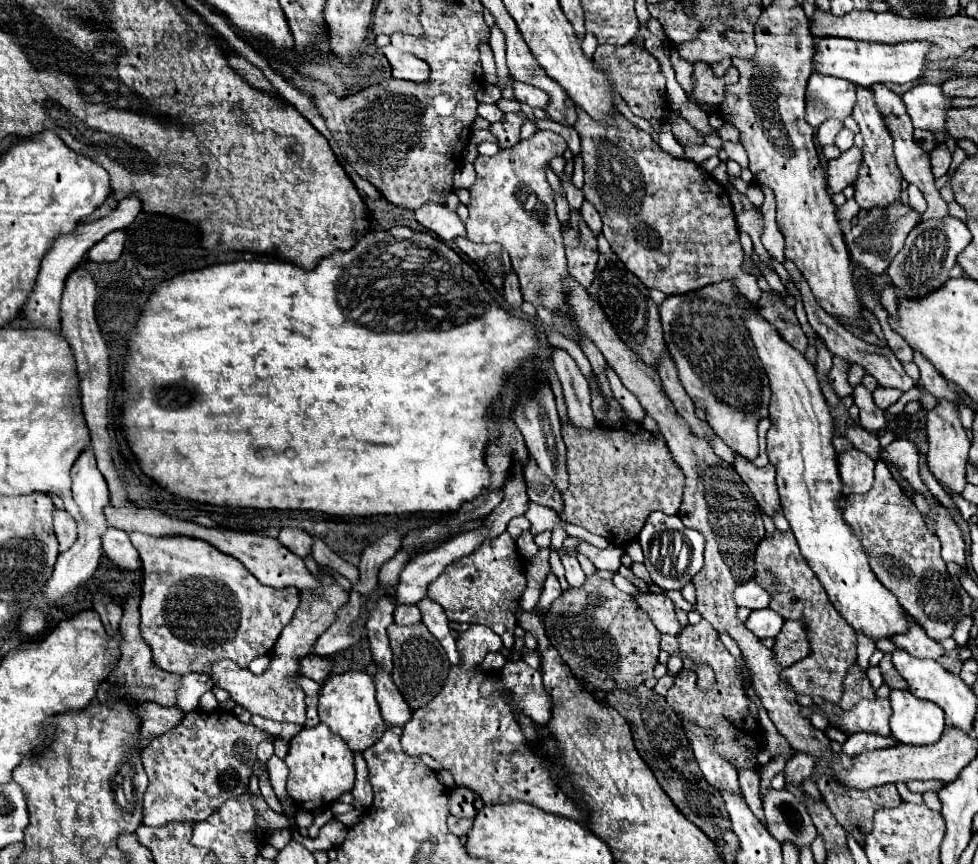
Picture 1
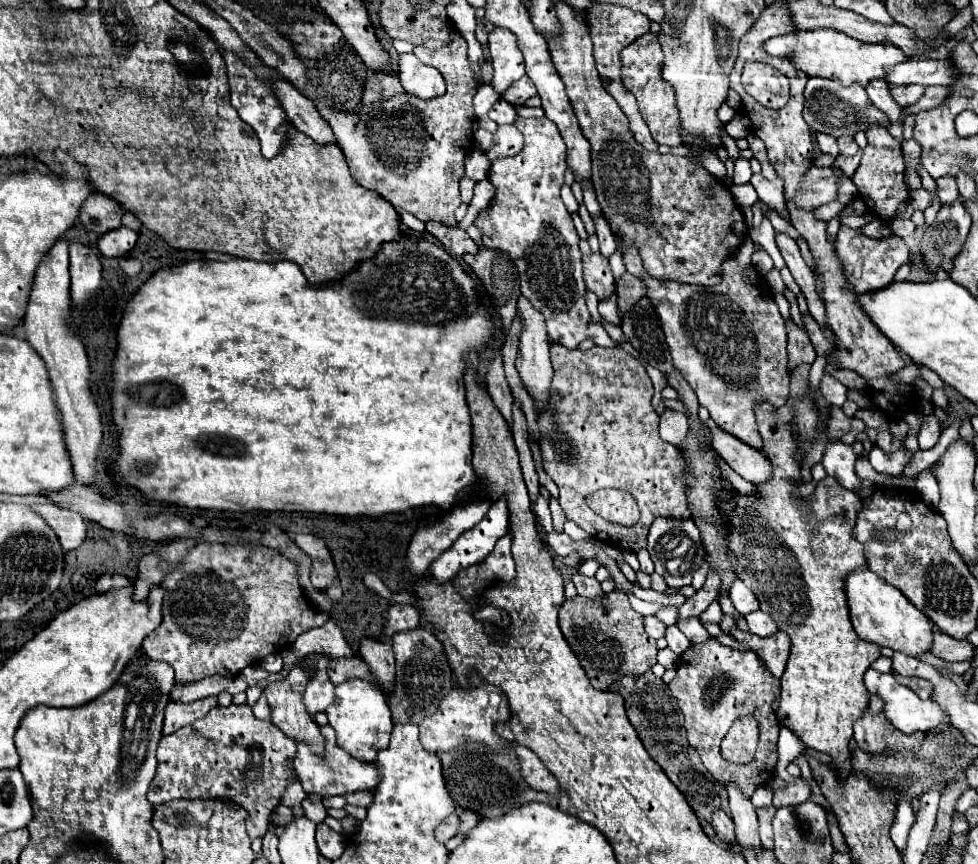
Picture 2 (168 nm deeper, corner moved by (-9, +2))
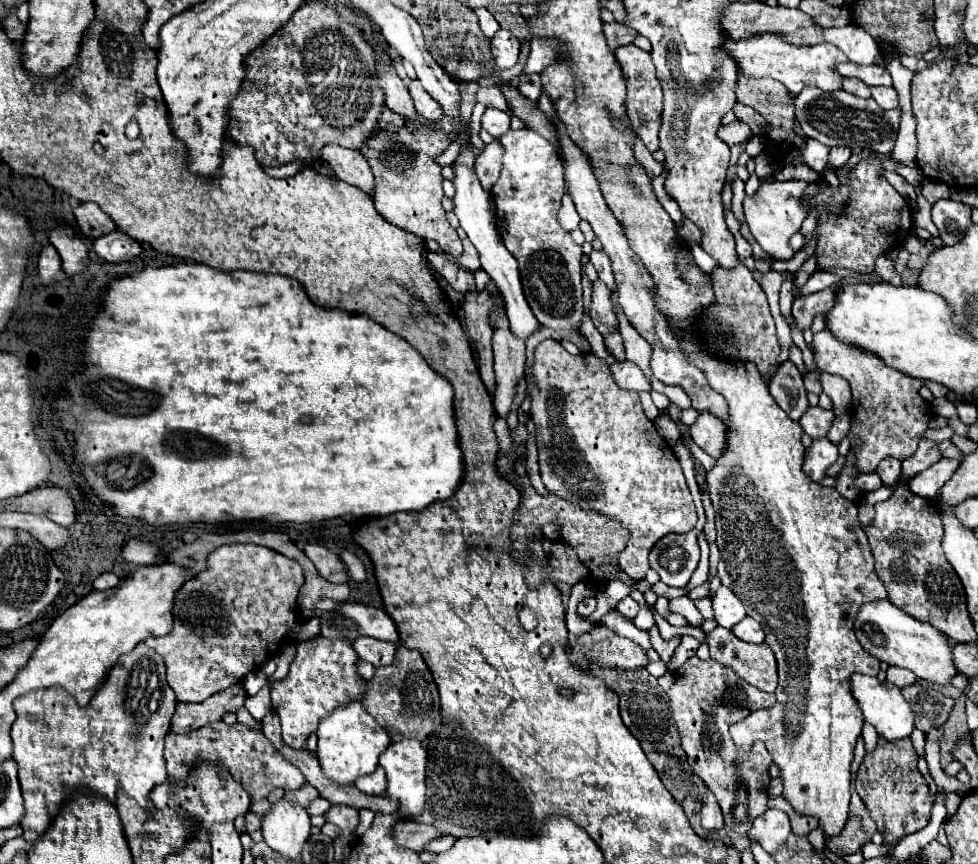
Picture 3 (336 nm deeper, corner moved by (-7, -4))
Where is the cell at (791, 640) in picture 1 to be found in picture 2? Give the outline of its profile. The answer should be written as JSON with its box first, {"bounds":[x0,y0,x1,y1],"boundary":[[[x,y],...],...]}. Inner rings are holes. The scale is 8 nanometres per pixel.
{"bounds":[730,626,788,678],"boundary":[[[732,626],[730,636],[736,638],[746,648],[754,650],[760,656],[760,660],[766,664],[766,668],[772,672],[774,678],[782,676],[786,660],[788,660],[788,636],[784,632],[776,632],[774,636],[760,638],[750,632],[740,630],[738,626]]]}

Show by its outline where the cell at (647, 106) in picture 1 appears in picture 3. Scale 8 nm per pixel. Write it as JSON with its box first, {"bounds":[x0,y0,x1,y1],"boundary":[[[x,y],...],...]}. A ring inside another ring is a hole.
{"bounds":[616,44,662,152],"boundary":[[[634,44],[622,46],[616,50],[616,60],[622,66],[624,72],[624,80],[626,80],[626,88],[628,88],[628,96],[626,96],[626,112],[630,116],[630,122],[636,130],[636,134],[642,138],[642,142],[646,144],[646,148],[650,152],[656,152],[660,148],[660,140],[658,140],[658,128],[662,126],[662,86],[656,80],[656,72],[654,72],[654,64],[650,58],[650,52],[640,50]]]}

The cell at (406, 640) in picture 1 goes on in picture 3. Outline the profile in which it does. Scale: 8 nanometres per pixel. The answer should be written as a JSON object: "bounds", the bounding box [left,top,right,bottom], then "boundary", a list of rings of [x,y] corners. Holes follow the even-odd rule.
{"bounds":[360,646,440,740],"boundary":[[[398,646],[398,654],[392,662],[390,668],[376,668],[374,678],[366,682],[366,696],[360,700],[362,706],[366,708],[368,714],[372,714],[382,728],[386,728],[390,740],[404,740],[404,738],[414,738],[414,740],[424,740],[428,734],[432,734],[440,724],[440,694],[434,684],[432,672],[426,666],[422,654],[418,650],[408,650],[404,646]]]}

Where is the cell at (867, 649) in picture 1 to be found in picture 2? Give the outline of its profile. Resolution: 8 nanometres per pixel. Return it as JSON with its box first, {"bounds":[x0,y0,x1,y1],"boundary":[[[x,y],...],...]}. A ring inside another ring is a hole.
{"bounds":[864,670,944,734],"boundary":[[[868,670],[864,674],[864,684],[868,688],[870,694],[876,694],[878,698],[884,700],[884,714],[886,718],[892,722],[894,728],[898,728],[904,734],[914,734],[914,732],[930,732],[934,730],[942,720],[944,720],[944,712],[940,710],[940,706],[932,700],[920,700],[910,688],[902,686],[896,682],[894,674],[880,674],[876,670]]]}

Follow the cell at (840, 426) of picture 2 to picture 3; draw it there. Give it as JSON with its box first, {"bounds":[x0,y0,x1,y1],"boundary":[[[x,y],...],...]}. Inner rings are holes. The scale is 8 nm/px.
{"bounds":[798,406,834,438],"boundary":[[[820,406],[816,408],[808,408],[806,414],[798,420],[802,430],[810,436],[810,438],[826,438],[828,430],[834,422],[834,412],[832,410],[824,410]]]}

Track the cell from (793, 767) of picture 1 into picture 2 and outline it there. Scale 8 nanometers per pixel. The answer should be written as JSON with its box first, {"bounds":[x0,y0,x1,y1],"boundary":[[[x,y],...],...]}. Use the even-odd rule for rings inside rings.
{"bounds":[772,778,810,808],"boundary":[[[800,778],[798,784],[788,784],[784,790],[778,790],[774,794],[772,806],[774,808],[782,808],[782,806],[798,806],[802,802],[806,802],[810,796],[810,788],[808,784]]]}

